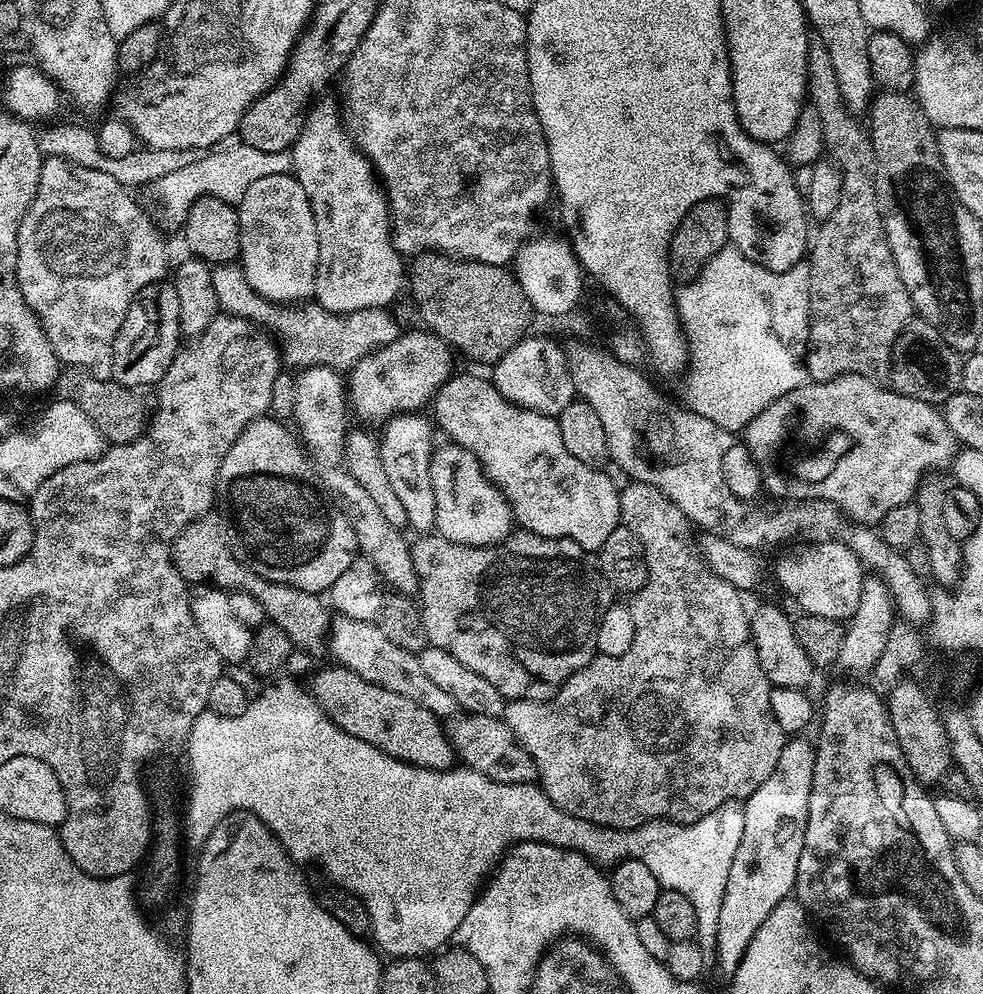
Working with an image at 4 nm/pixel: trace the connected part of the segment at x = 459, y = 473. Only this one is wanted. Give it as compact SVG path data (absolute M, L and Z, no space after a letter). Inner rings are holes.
M451 442L437 447L429 464L433 490L435 531L442 538L462 546L501 544L514 531L514 517L508 499L484 474L480 462L462 446Z

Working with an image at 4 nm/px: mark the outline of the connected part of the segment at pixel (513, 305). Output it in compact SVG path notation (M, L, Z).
M435 250L413 255L410 260L410 284L412 300L424 319L423 327L447 342L449 348L477 360L480 364L495 366L529 331L528 323L534 319L532 304L526 298L522 286L507 267L487 264L477 260L461 260Z

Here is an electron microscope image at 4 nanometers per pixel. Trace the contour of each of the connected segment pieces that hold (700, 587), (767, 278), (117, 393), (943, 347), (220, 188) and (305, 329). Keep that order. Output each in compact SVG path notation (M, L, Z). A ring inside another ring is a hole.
M628 482L619 489L620 518L623 527L628 528L644 547L644 557L648 567L646 582L631 597L630 607L634 618L634 640L630 648L621 656L593 655L585 668L573 672L568 680L549 700L510 700L504 705L503 721L508 729L516 735L516 740L530 754L536 767L539 787L562 810L574 814L578 818L586 818L595 824L607 828L636 828L647 824L650 820L673 820L676 824L692 824L698 818L720 808L726 802L748 799L770 774L774 774L774 766L778 766L778 754L782 754L786 734L782 726L778 726L778 718L774 718L774 710L770 706L770 694L773 687L769 684L762 666L758 662L756 647L752 641L750 616L744 613L742 593L730 582L715 576L706 567L697 549L688 545L689 520L663 496L654 486Z
M726 246L718 250L700 269L693 280L681 283L674 292L674 305L676 315L679 317L680 326L684 330L684 341L688 344L688 361L684 378L683 403L691 412L702 414L702 418L710 418L718 426L726 431L736 434L748 427L748 424L760 412L771 406L776 399L782 398L788 391L803 385L808 380L808 370L804 367L804 355L808 352L808 265L801 262L785 272L775 272L769 268L763 268L755 264L750 258L746 258L734 246Z
M69 364L61 371L58 388L70 402L74 402L74 406L78 406L78 410L82 410L82 414L86 414L86 418L90 418L90 422L94 422L94 426L98 426L109 445L129 444L140 437L154 411L153 401L145 389L128 388L111 378L103 380L76 364Z
M913 318L898 334L892 347L890 387L893 392L900 392L903 396L918 398L927 404L939 405L949 400L955 392L961 391L963 365L961 353L955 352L944 341L942 334L938 334L938 330L930 326L930 322Z
M239 144L234 150L215 150L201 155L198 162L190 162L190 166L181 166L178 170L158 178L154 185L156 204L160 212L176 226L183 225L188 217L188 208L200 196L213 196L233 206L239 205L246 194L250 182L258 182L258 178L267 178L269 174L292 172L292 153L271 152L270 150L254 150L254 146Z
M239 263L218 264L211 271L219 307L227 315L250 320L261 329L275 333L283 363L292 370L313 368L319 364L337 370L351 370L363 356L396 339L402 331L387 307L338 313L328 312L315 302L303 306L281 306L262 298L248 285Z

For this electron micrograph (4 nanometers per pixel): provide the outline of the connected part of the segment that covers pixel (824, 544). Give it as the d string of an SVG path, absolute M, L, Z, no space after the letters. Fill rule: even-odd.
M811 541L789 547L776 564L776 578L807 615L847 622L858 610L866 569L843 541Z

